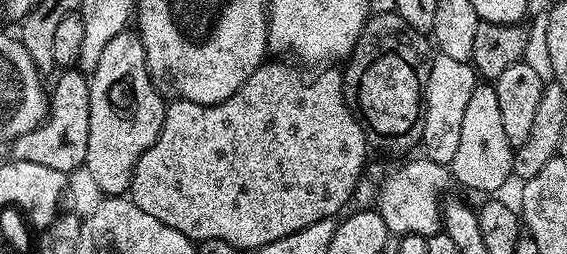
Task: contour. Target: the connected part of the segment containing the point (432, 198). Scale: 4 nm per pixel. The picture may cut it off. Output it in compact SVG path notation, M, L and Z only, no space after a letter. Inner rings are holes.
M423 157L409 161L400 167L385 183L381 182L374 204L380 212L382 221L386 221L389 232L393 236L437 234L442 227L442 202L440 198L450 182L450 171L443 163L435 163Z

